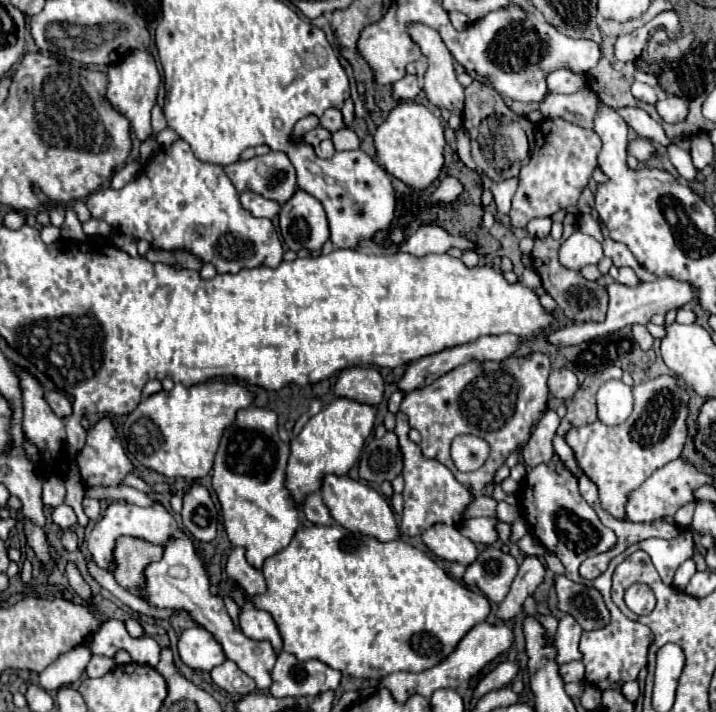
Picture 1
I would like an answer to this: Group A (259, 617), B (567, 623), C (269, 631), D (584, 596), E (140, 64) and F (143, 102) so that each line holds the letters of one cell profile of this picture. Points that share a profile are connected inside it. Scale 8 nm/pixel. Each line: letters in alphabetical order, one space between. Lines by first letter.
A C
B
D
E F

